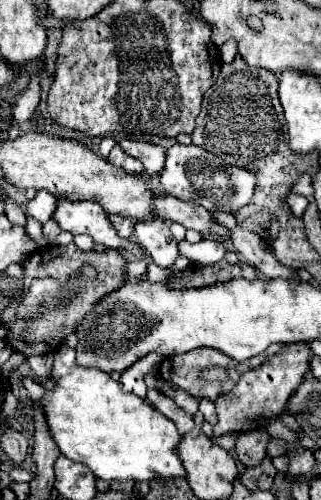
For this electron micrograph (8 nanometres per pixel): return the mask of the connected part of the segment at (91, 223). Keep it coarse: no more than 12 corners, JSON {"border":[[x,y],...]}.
{"border":[[57,197],[51,219],[73,235],[145,259],[138,245],[115,233],[97,203]]}

